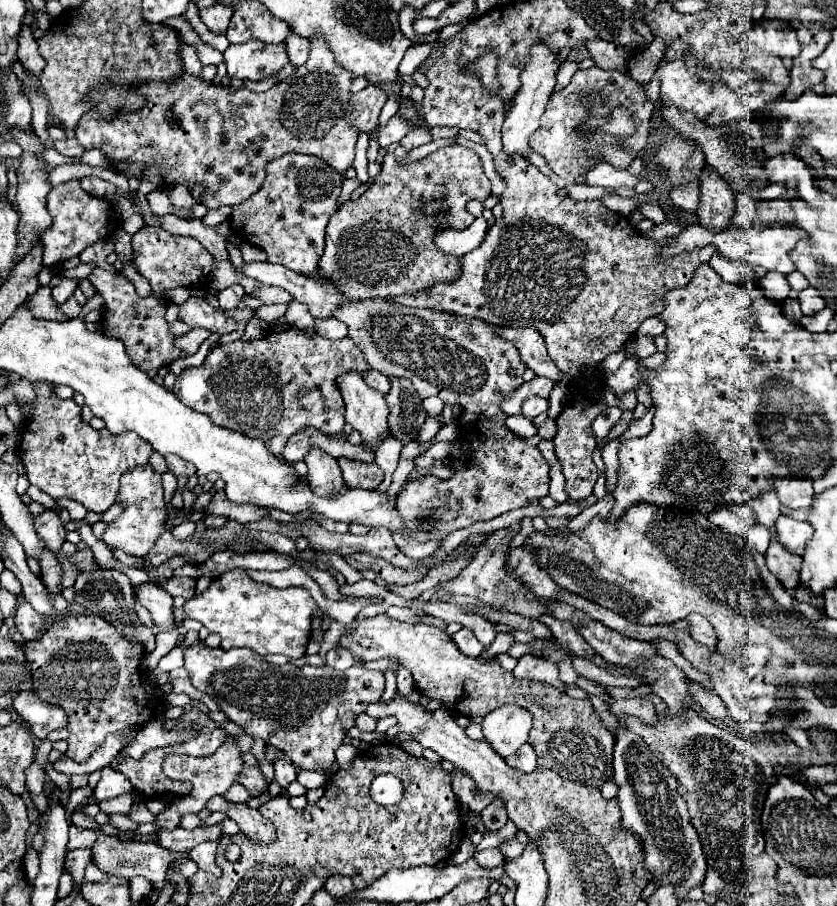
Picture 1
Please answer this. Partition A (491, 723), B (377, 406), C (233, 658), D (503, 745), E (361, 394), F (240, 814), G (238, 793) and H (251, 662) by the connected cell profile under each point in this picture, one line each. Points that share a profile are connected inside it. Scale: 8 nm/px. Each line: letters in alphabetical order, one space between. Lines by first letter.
A D
B E
C H
F
G

